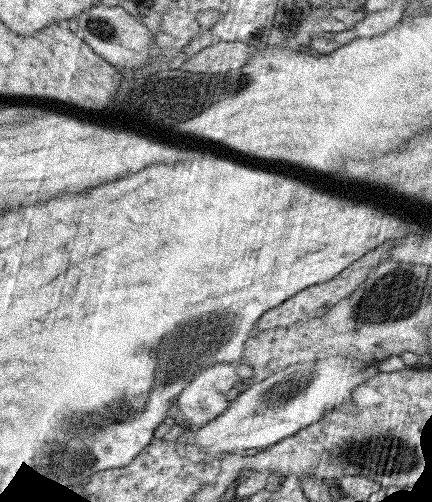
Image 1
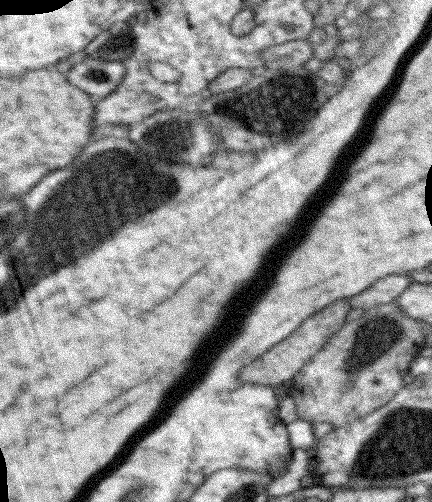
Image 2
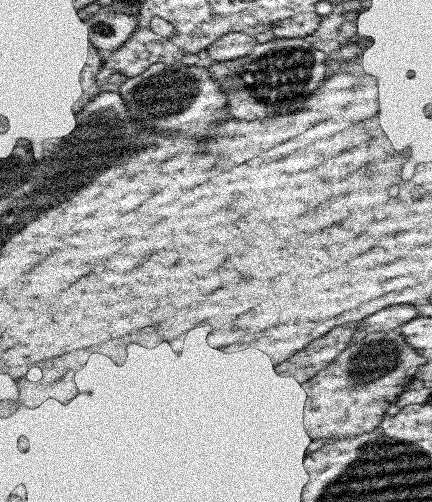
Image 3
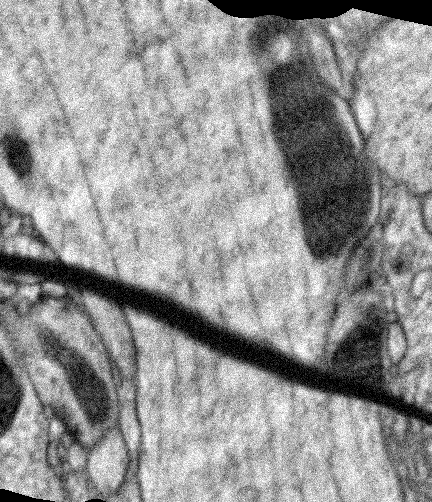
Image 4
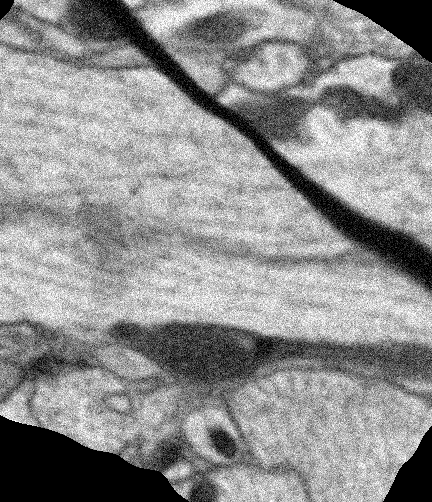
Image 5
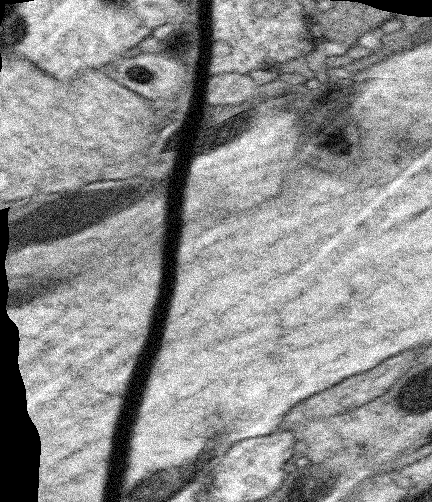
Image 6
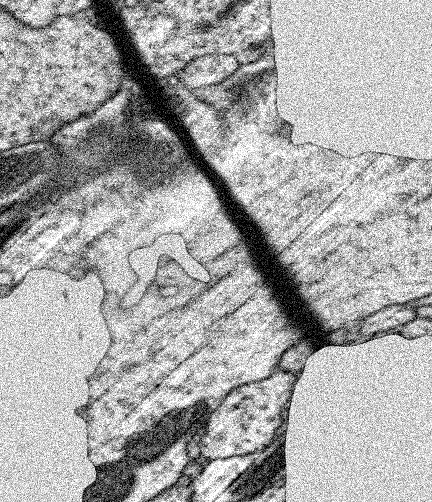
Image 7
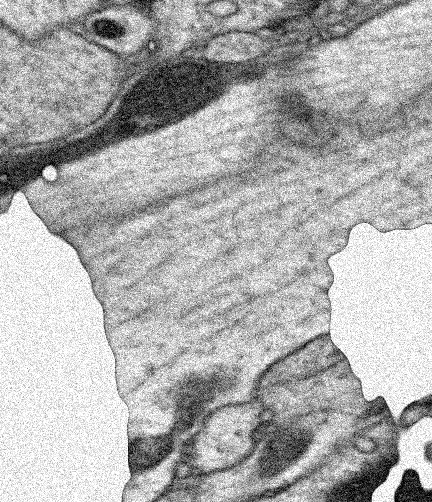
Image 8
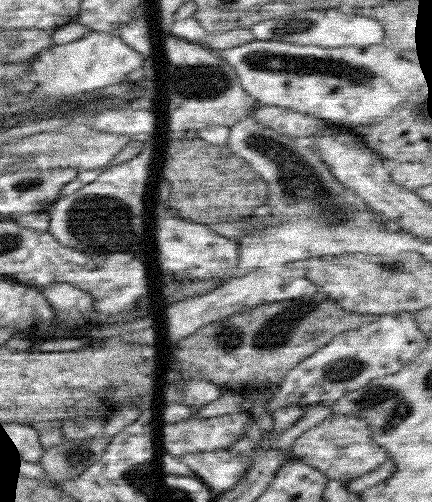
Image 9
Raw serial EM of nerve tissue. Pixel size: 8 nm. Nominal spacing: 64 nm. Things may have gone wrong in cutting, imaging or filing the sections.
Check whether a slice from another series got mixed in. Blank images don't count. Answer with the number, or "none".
9

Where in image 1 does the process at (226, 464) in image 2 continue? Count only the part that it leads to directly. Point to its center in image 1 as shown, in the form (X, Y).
(204, 399)

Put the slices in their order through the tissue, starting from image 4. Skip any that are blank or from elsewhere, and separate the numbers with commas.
4, 2, 3, 7, 6, 8, 5, 1

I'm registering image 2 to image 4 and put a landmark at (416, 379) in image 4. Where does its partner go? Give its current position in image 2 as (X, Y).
(260, 48)

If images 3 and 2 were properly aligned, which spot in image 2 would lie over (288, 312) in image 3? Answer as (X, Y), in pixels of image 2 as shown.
(282, 287)

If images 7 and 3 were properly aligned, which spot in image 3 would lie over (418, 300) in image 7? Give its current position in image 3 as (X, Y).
(427, 296)

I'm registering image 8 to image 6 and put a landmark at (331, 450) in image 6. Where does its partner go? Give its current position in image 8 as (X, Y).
(298, 416)

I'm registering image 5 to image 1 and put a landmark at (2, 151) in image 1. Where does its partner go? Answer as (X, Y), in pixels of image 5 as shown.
(405, 328)

